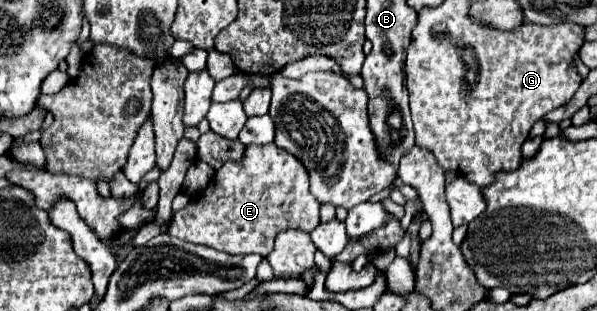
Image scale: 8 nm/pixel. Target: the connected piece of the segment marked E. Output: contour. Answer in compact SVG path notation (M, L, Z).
M276 144L248 146L242 162L226 162L196 200L174 214L168 234L228 254L256 252L268 256L280 230L300 228L312 232L320 222L318 210L320 204L310 194L308 172L296 156Z

